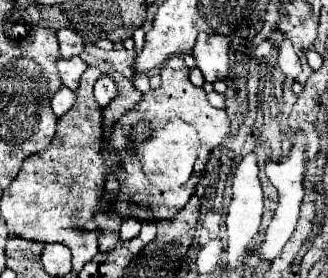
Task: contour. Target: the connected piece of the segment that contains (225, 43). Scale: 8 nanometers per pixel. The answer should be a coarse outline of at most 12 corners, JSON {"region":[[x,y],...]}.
{"region":[[200,32],[192,56],[206,82],[230,72],[230,38]]}

